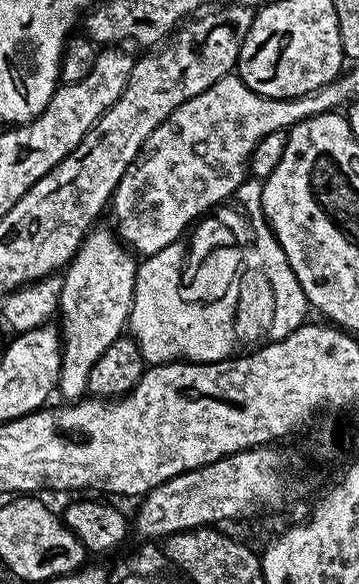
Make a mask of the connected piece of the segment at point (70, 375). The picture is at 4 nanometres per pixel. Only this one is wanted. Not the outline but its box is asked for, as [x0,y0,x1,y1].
[58,224,138,400]

